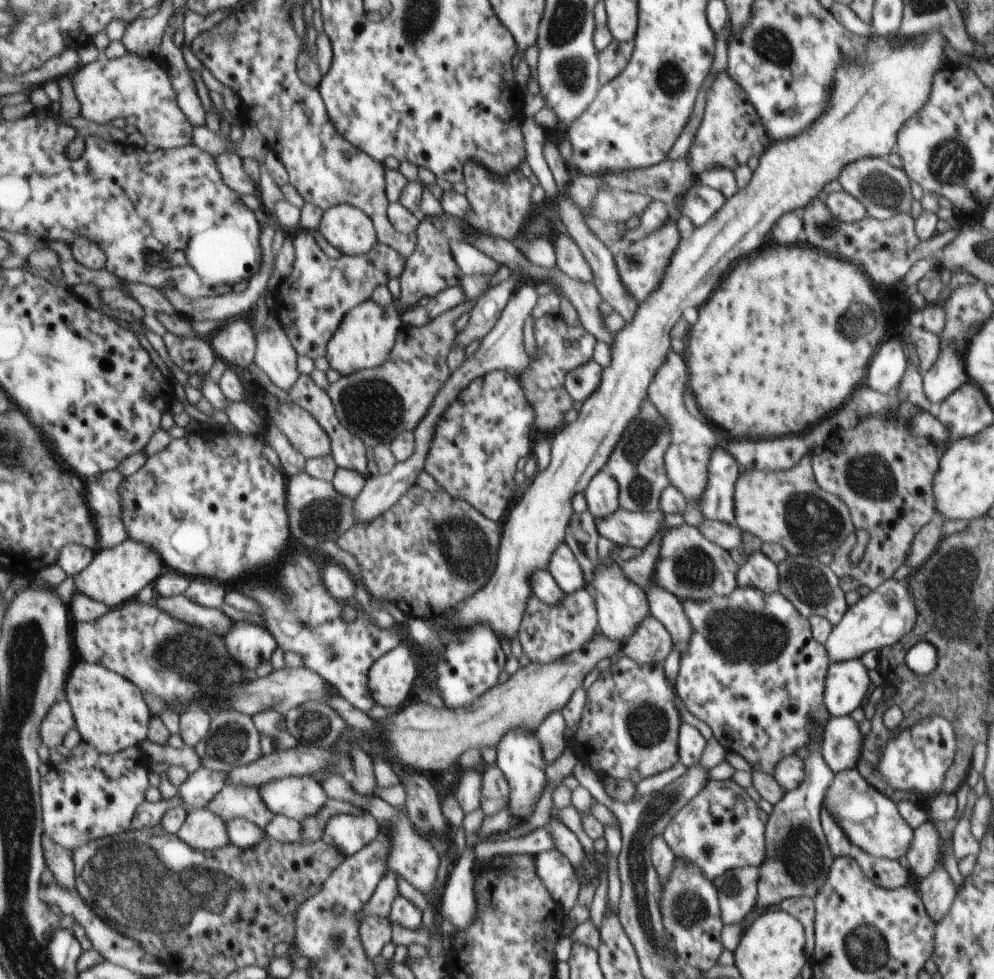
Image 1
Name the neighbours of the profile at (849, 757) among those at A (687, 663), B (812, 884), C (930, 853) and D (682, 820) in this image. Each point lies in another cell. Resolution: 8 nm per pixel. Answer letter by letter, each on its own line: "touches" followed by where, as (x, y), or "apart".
A: touches (823, 726)
B: touches (824, 759)
C: apart
D: apart

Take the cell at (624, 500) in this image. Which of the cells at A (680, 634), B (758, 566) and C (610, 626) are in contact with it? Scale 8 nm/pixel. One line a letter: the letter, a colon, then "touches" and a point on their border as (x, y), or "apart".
A: apart
B: apart
C: apart

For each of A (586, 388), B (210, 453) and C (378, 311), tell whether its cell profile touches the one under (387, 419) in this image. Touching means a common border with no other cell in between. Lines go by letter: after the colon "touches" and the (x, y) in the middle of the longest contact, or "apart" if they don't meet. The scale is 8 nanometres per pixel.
A: apart
B: apart
C: touches (380, 365)

